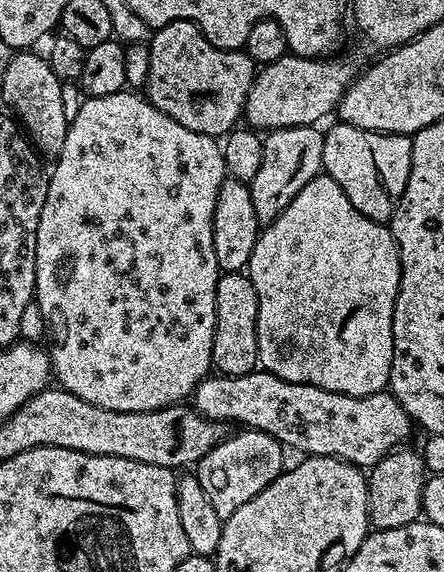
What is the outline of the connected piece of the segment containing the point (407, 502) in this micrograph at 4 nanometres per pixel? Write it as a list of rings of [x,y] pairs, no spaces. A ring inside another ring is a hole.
[[[399,448],[385,454],[375,466],[368,470],[368,516],[370,525],[376,530],[387,530],[388,528],[404,528],[404,524],[412,524],[423,517],[422,493],[426,487],[428,471],[417,449],[406,450]]]

